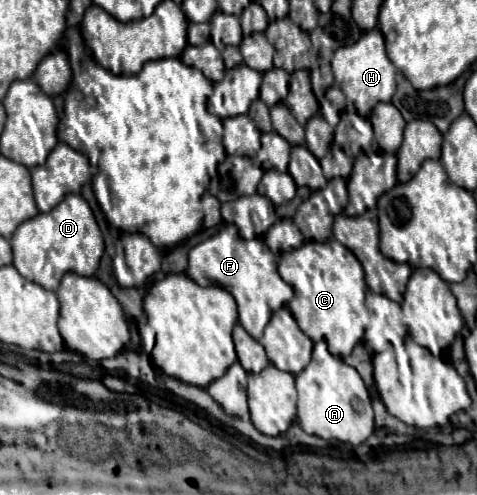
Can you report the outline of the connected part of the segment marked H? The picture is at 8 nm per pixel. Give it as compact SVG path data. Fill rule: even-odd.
M377 27L367 31L357 43L337 49L333 59L331 59L331 69L333 69L333 75L335 75L335 85L333 83L331 87L339 87L345 93L345 108L340 114L340 118L343 113L351 112L359 113L359 116L363 115L363 118L369 119L369 116L367 116L369 111L381 101L391 101L391 97L397 89L397 81L395 81L397 69L385 53L385 39L383 39L383 33ZM346 97L349 101L353 101L353 105L357 107L357 112Z

